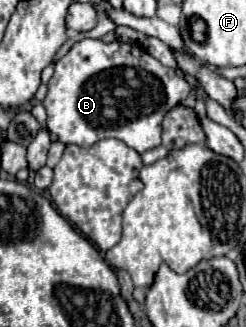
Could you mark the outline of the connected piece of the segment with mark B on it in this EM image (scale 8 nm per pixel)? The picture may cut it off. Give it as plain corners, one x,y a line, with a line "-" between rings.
87,38
87,40
77,42
77,44
67,52
67,56
63,56
61,60
55,62
55,74
53,74
53,78
49,80
49,92
47,92
47,96
45,96
45,100
43,100
43,106
45,106
45,110
47,110
47,128
49,128
49,132
55,134
63,144
93,146
97,140
115,138
115,140
125,142
127,146
131,146
131,148
137,150
139,154
143,154
143,152
153,150
153,148
157,148
157,146
161,144
161,122
163,122
163,116
165,116
171,108
175,108
177,104
181,104
181,100
187,98
189,94
191,94
191,86
189,86
183,78
179,78
173,68
163,66
163,64
161,64
159,60
155,60
149,52
145,52
141,46
129,44
129,42
119,42
119,40
117,40
117,42
111,42
111,44
105,44
103,40
89,40
89,38

